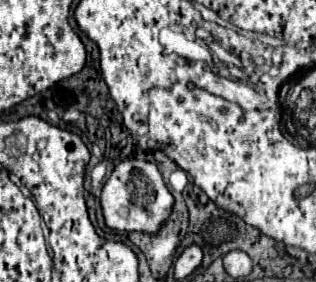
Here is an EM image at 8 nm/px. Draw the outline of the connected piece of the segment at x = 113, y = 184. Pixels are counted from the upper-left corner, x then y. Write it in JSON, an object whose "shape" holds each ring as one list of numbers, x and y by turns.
{"shape":[[124,161,120,163,110,179,106,181,104,189,102,189,102,197,100,197,100,205,102,205,102,215,104,215,104,223,108,229,114,231,140,231,140,233,148,233,148,235,158,235,158,231,162,229,162,225,168,221,172,207,174,207,174,197,168,191,162,173,158,171,158,167,150,161]]}

